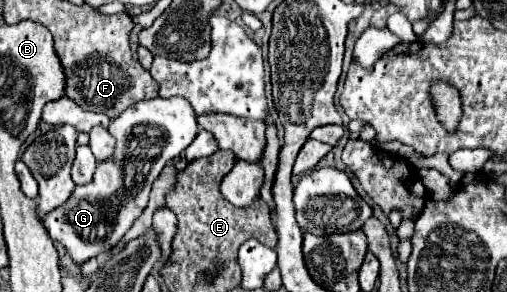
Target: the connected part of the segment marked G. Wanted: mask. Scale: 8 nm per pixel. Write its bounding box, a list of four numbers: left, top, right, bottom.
[41,97,197,263]

